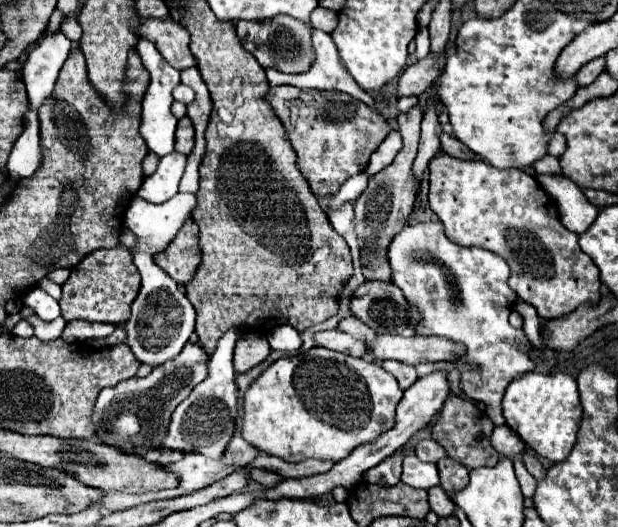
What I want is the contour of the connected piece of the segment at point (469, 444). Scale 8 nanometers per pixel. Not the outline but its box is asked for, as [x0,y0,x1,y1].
[429,394,499,470]

